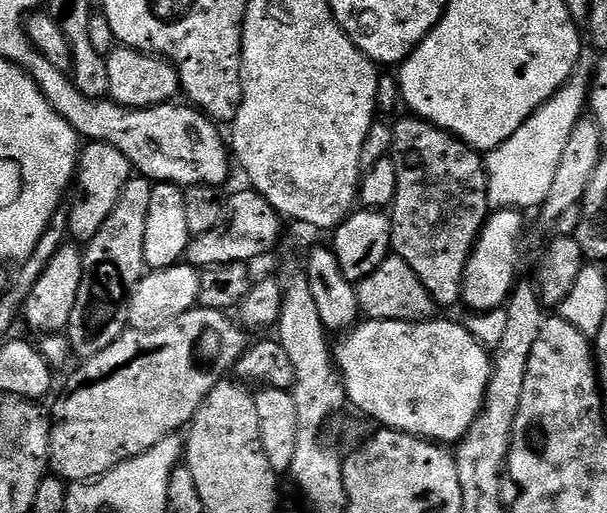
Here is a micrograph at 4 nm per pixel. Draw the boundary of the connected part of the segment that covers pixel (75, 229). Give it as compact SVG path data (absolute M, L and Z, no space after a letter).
M86 142L81 147L76 171L76 189L73 191L74 203L68 206L70 215L68 234L75 243L91 242L96 232L104 228L104 220L112 216L112 208L116 208L116 200L120 200L120 192L124 192L124 184L128 184L131 176L130 161L128 156L124 156L124 152L120 152L120 148L112 148L112 144L107 142Z

